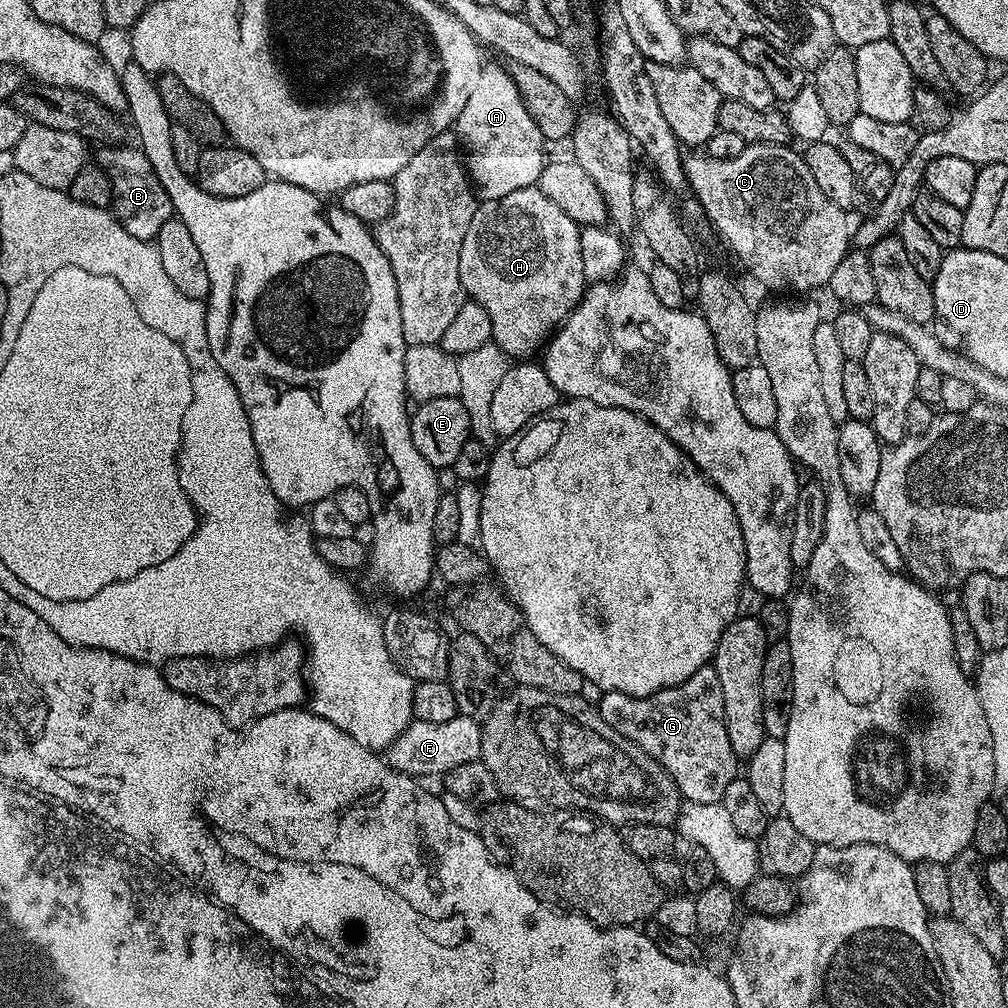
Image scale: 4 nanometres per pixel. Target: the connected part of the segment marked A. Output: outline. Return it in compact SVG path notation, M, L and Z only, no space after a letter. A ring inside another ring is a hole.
M488 63L481 67L478 82L474 82L474 91L470 98L466 98L462 114L458 114L454 131L459 147L466 153L466 171L481 201L506 198L506 194L514 194L514 190L531 188L539 181L546 163L546 155L544 156L546 141L538 130L534 118L530 118L530 110L526 110L522 94L507 67L499 68L496 64Z

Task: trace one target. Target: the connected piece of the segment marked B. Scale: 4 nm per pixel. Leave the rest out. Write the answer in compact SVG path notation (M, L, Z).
M104 146L99 149L98 163L112 183L110 211L121 226L134 234L134 238L155 241L165 222L173 219L174 209L166 190L162 190L162 182L158 182L154 175L154 166L150 166L146 154L136 146L124 147Z

